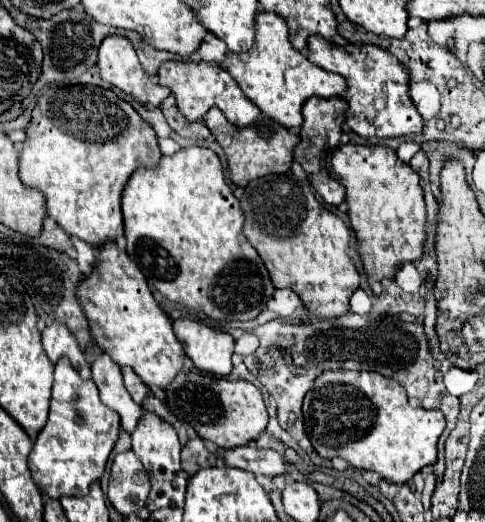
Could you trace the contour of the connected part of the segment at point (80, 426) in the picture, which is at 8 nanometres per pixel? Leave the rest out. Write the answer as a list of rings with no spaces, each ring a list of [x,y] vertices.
[[[61,357],[55,365],[55,381],[51,393],[49,421],[41,429],[33,451],[29,453],[29,471],[39,491],[51,499],[63,495],[85,495],[97,479],[101,479],[107,459],[119,437],[119,417],[99,399],[97,385],[81,381],[79,373]]]

